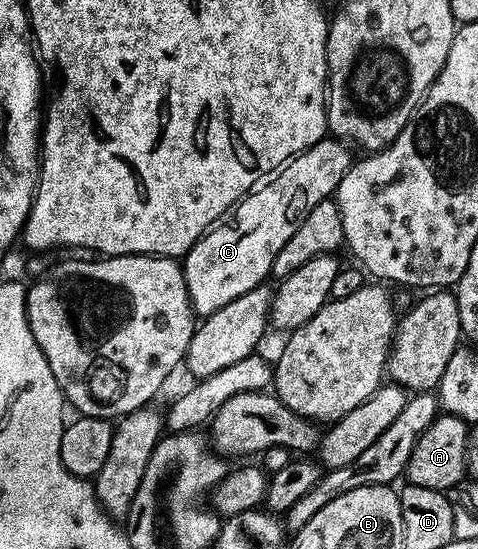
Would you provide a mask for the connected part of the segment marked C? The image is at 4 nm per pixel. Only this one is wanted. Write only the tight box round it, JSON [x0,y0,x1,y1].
[181,137,353,316]

